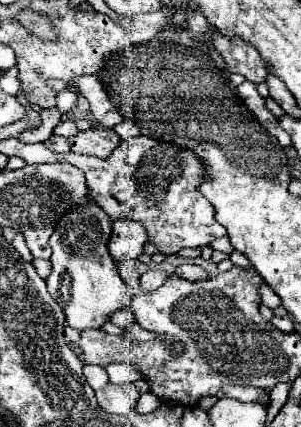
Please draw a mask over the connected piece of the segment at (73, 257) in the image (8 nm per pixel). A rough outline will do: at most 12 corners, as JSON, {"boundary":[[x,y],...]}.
{"boundary":[[88,196],[50,236],[48,292],[68,326],[130,306],[106,248],[112,218]]}

